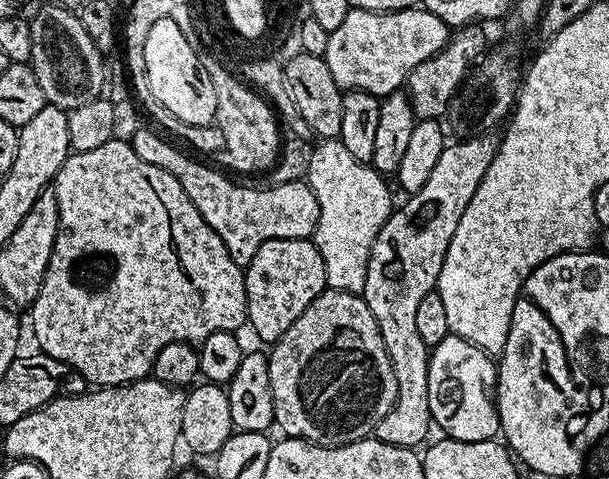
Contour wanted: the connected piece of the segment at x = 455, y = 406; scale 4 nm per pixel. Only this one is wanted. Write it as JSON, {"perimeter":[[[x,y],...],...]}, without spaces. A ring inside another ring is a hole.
{"perimeter":[[[450,335],[443,342],[432,345],[429,353],[427,370],[427,402],[431,406],[433,423],[451,440],[492,440],[500,433],[501,423],[497,413],[495,385],[497,383],[498,365],[494,357],[488,356],[483,349],[467,342],[463,338]]]}

